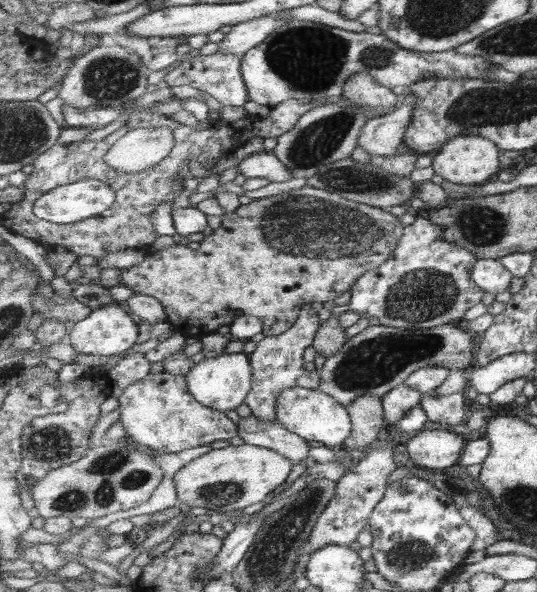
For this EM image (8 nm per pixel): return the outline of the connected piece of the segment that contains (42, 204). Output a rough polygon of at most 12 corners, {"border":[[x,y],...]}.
{"border":[[86,178],[35,201],[55,224],[86,221],[109,210],[116,192]]}

